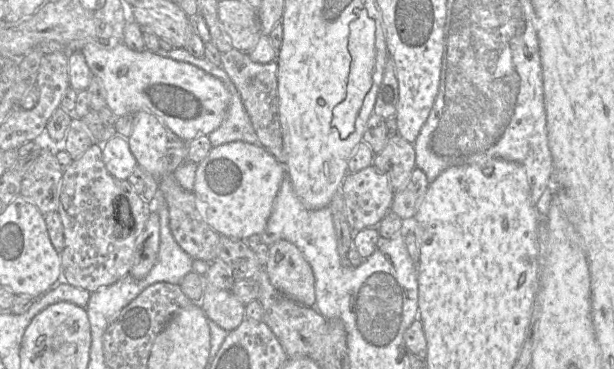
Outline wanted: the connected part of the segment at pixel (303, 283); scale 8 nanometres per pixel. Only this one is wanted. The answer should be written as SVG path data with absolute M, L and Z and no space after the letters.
M279 240L270 245L264 270L276 290L304 306L315 306L312 269L294 244Z

